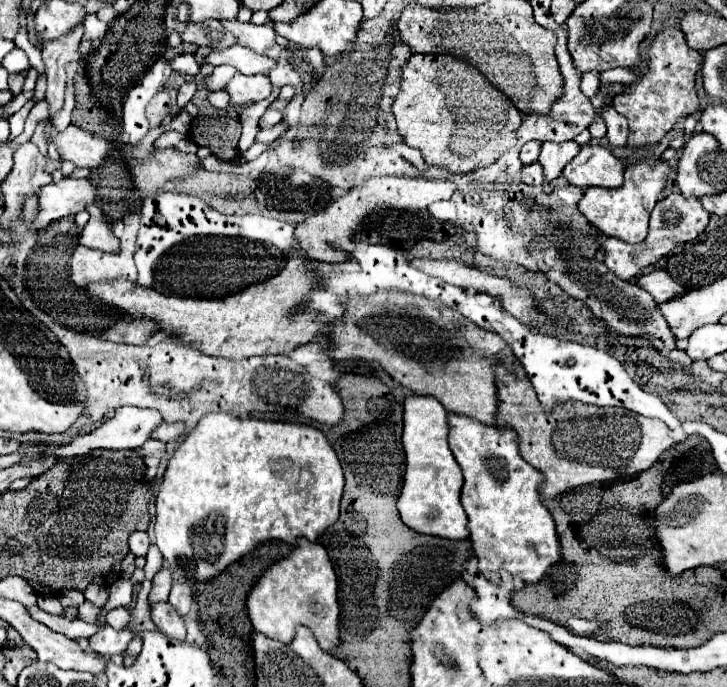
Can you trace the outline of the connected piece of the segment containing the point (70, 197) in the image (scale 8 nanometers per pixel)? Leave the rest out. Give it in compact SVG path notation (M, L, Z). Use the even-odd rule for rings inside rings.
M62 179L40 187L36 197L38 215L30 223L30 229L40 231L56 219L76 215L86 209L86 205L94 205L98 201L98 187L94 187L88 179Z

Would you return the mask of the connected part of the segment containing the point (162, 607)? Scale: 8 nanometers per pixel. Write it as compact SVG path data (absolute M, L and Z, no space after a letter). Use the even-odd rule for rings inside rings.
M160 603L160 605L156 605L156 609L152 609L152 621L154 621L156 629L160 633L164 633L166 637L172 637L178 641L186 639L184 621L178 613L172 613L172 607L168 603Z

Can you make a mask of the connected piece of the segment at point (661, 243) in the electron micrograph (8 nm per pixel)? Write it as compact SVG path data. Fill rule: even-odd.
M672 193L666 199L658 201L652 217L650 217L650 233L642 243L630 245L624 241L616 241L614 237L606 237L604 243L600 241L600 235L596 235L596 243L600 247L606 249L606 267L612 269L618 277L622 277L624 281L632 281L636 277L642 275L642 271L654 263L658 263L662 257L666 257L676 245L680 243L688 243L694 241L708 225L708 211L700 205L700 199L696 197L682 197L682 193Z

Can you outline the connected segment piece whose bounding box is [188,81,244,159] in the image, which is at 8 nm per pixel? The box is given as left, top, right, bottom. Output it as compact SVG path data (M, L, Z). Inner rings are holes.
M200 81L198 91L192 97L192 103L198 107L198 115L190 125L188 137L200 147L208 147L218 159L236 159L240 155L240 113L244 107L216 109L210 105L208 93L212 91L204 81Z

